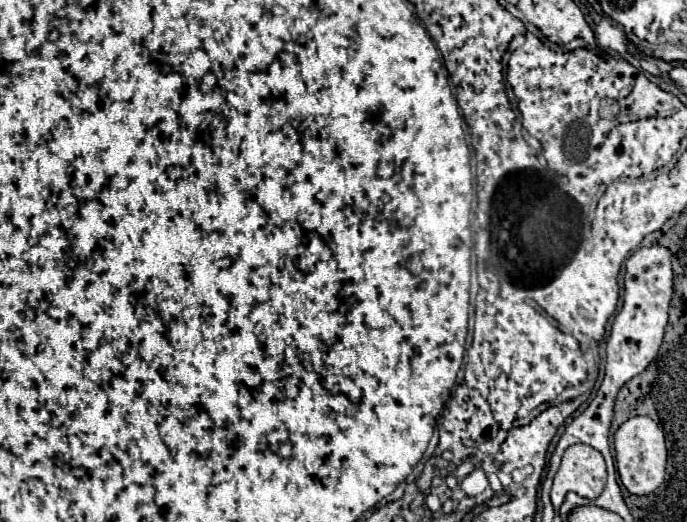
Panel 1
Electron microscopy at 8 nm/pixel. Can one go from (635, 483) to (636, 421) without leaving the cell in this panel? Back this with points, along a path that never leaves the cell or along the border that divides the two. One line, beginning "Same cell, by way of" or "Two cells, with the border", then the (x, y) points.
Same cell, by way of (632, 484), (623, 471), (625, 443)

